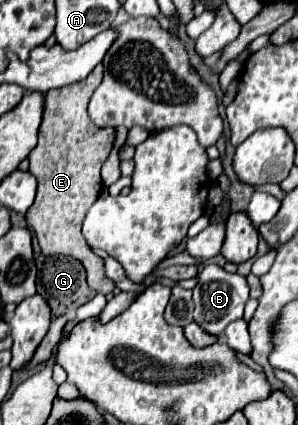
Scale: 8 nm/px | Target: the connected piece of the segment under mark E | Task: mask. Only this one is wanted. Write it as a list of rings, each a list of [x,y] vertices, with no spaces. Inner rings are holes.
[[[102,64],[90,76],[74,86],[50,90],[44,96],[44,112],[40,124],[38,146],[30,152],[30,174],[38,180],[34,206],[28,210],[28,228],[34,230],[42,254],[64,254],[82,262],[88,276],[88,286],[100,294],[110,294],[114,282],[106,278],[102,260],[86,244],[80,226],[86,210],[96,202],[102,192],[100,168],[112,150],[114,128],[98,128],[88,120],[88,98],[102,82]],[[90,154],[90,156],[88,156]]]

